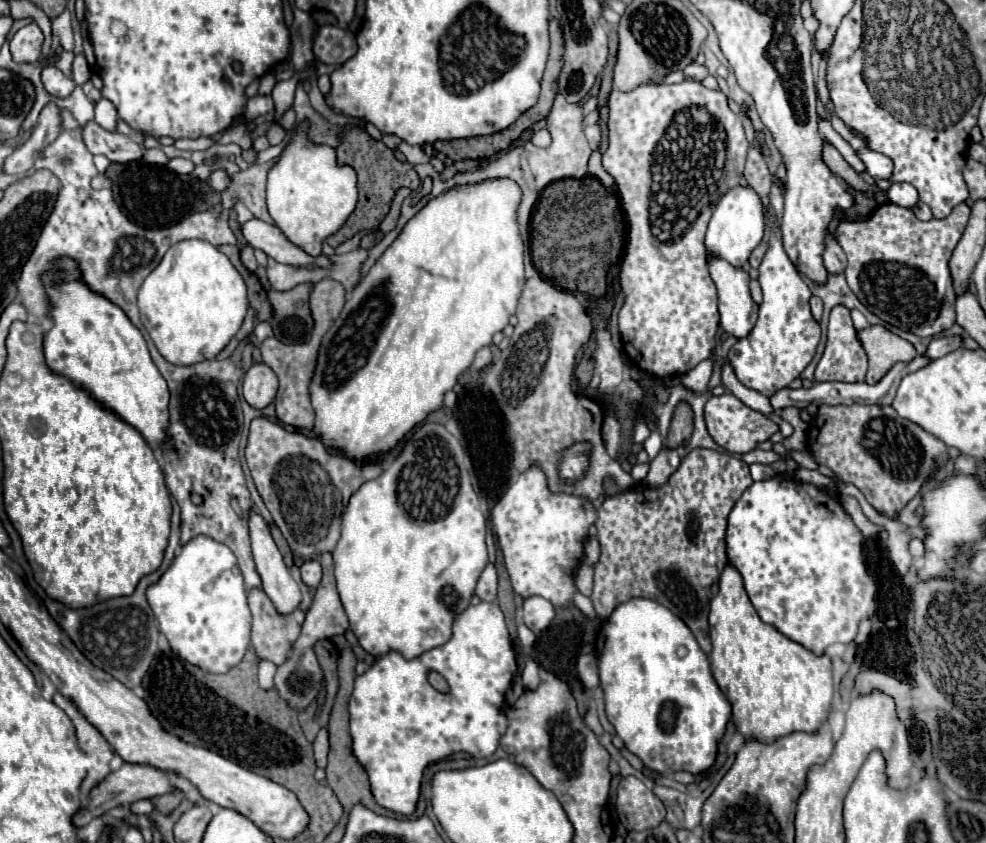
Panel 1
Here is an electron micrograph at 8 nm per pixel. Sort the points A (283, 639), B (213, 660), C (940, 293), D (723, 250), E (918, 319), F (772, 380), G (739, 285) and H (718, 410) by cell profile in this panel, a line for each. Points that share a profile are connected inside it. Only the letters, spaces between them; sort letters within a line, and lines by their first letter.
A
B
C E
D
F
G
H

